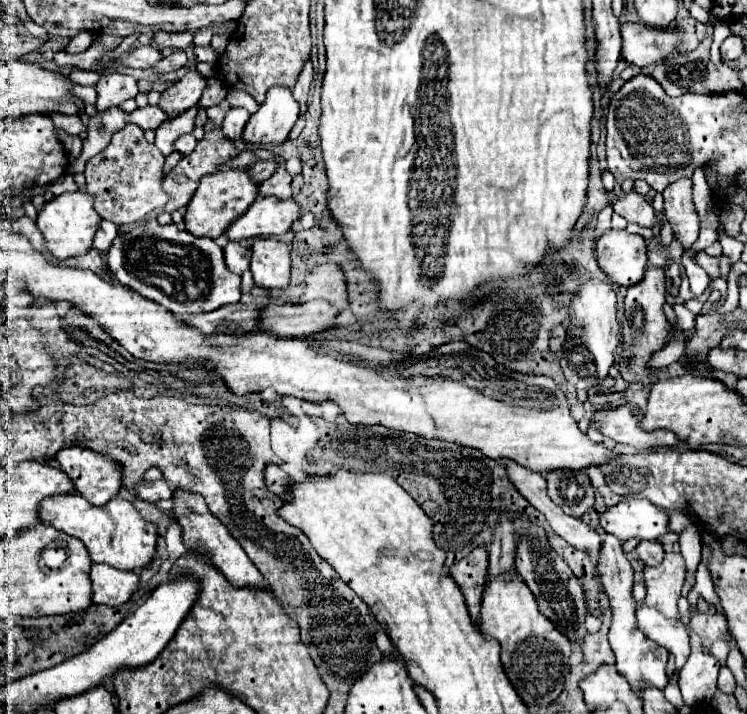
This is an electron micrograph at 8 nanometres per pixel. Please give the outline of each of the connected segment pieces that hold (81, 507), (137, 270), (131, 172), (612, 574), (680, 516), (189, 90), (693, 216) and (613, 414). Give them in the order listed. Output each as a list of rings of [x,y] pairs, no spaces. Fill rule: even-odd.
[[[69,493],[63,497],[47,497],[39,505],[39,519],[49,523],[51,527],[77,537],[89,551],[93,563],[107,563],[115,569],[141,569],[145,567],[155,553],[155,525],[141,519],[137,509],[121,497],[113,497],[105,505],[91,505],[77,493]]]
[[[175,223],[155,227],[139,225],[127,233],[119,233],[105,261],[119,283],[139,291],[175,315],[199,315],[229,303],[239,303],[241,299],[241,277],[227,269],[223,249],[213,239],[195,237]]]
[[[125,125],[117,131],[111,137],[111,143],[85,165],[85,191],[93,195],[93,205],[101,219],[113,221],[115,225],[129,225],[141,221],[155,209],[163,209],[167,203],[167,195],[161,187],[163,161],[165,157],[155,145],[145,141],[145,135],[137,125]]]
[[[603,533],[603,555],[599,559],[599,571],[601,571],[601,583],[603,583],[603,591],[609,597],[609,605],[613,611],[613,621],[609,627],[609,643],[611,649],[617,657],[617,669],[619,673],[631,683],[631,689],[639,695],[639,683],[641,681],[649,681],[659,689],[665,689],[667,685],[667,651],[663,647],[659,647],[655,641],[647,639],[643,635],[643,631],[637,627],[637,619],[635,619],[635,607],[637,603],[633,601],[633,569],[621,549],[621,543],[613,537]]]
[[[669,511],[669,531],[681,535],[681,531],[691,523],[691,517],[683,511]]]
[[[191,71],[179,83],[165,89],[157,105],[159,105],[159,109],[165,111],[169,121],[177,119],[187,109],[191,109],[191,107],[195,107],[199,103],[205,85],[207,85],[207,79],[203,79],[199,73]]]
[[[679,179],[679,183],[673,183],[673,187],[663,191],[663,197],[673,235],[679,239],[683,249],[689,251],[699,237],[699,217],[691,201],[691,179]]]
[[[619,405],[611,411],[595,411],[591,423],[597,423],[599,431],[613,439],[615,443],[629,445],[633,449],[651,449],[651,447],[681,447],[681,441],[671,431],[643,431],[641,429],[643,411]]]

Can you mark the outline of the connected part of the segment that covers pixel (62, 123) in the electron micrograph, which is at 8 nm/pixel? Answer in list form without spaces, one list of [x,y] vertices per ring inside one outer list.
[[[55,113],[51,115],[53,123],[57,125],[57,129],[63,129],[67,133],[73,133],[73,135],[79,135],[81,131],[85,131],[85,125],[81,123],[81,117],[79,115],[63,115],[63,113]]]

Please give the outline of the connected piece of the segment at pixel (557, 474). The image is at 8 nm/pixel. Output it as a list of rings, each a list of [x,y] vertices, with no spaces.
[[[549,471],[545,475],[547,495],[567,515],[581,517],[593,507],[593,487],[583,479],[583,471]]]

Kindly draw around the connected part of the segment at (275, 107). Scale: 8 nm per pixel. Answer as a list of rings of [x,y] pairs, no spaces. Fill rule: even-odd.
[[[273,87],[261,109],[243,129],[243,141],[255,145],[281,145],[299,117],[299,103],[287,87]]]

